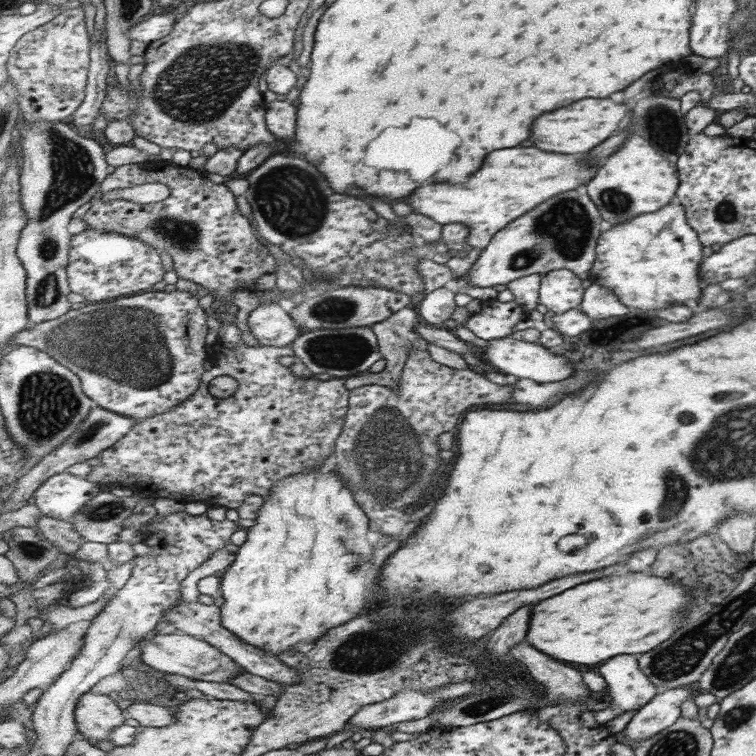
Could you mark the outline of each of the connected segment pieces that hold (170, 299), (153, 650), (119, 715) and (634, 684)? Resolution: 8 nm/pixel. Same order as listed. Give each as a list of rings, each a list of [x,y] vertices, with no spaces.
[[[147,290],[109,302],[97,302],[87,308],[73,309],[61,318],[43,322],[41,325],[32,324],[14,337],[3,354],[6,355],[20,346],[32,346],[47,351],[51,357],[79,375],[83,390],[98,406],[121,416],[129,416],[139,424],[183,404],[202,385],[202,376],[207,372],[203,364],[207,360],[207,315],[211,311],[201,308],[200,296],[195,297],[196,293],[201,292]]]
[[[159,634],[149,640],[143,640],[145,645],[140,646],[140,661],[155,668],[157,672],[179,674],[192,680],[207,680],[207,682],[223,682],[231,684],[233,678],[241,676],[244,669],[234,658],[227,656],[218,647],[213,646],[204,639],[190,634]]]
[[[87,692],[79,698],[75,712],[78,729],[92,746],[99,746],[99,742],[109,740],[111,730],[125,724],[126,711],[107,694]]]
[[[619,656],[619,658],[613,658],[611,662],[603,664],[599,668],[601,676],[607,680],[609,689],[606,690],[603,698],[609,702],[609,707],[606,707],[602,711],[595,714],[597,721],[605,723],[615,720],[617,716],[625,714],[625,712],[631,712],[631,710],[638,711],[643,706],[653,701],[661,690],[651,682],[651,679],[643,672],[639,662],[637,662],[638,656]]]

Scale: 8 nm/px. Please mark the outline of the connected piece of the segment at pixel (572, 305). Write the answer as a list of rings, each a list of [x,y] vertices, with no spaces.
[[[559,269],[543,275],[540,304],[555,314],[577,309],[585,296],[583,279],[569,269]]]

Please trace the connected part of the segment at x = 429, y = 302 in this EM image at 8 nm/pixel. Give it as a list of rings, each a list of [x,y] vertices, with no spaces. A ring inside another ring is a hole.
[[[452,285],[434,290],[425,296],[420,302],[419,314],[421,318],[435,327],[443,327],[443,324],[453,316],[457,304],[455,304],[455,288]]]

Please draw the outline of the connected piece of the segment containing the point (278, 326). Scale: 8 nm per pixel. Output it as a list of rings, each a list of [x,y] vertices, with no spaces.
[[[275,299],[259,304],[250,312],[248,325],[259,344],[265,346],[289,346],[303,333],[291,314],[285,312]]]

